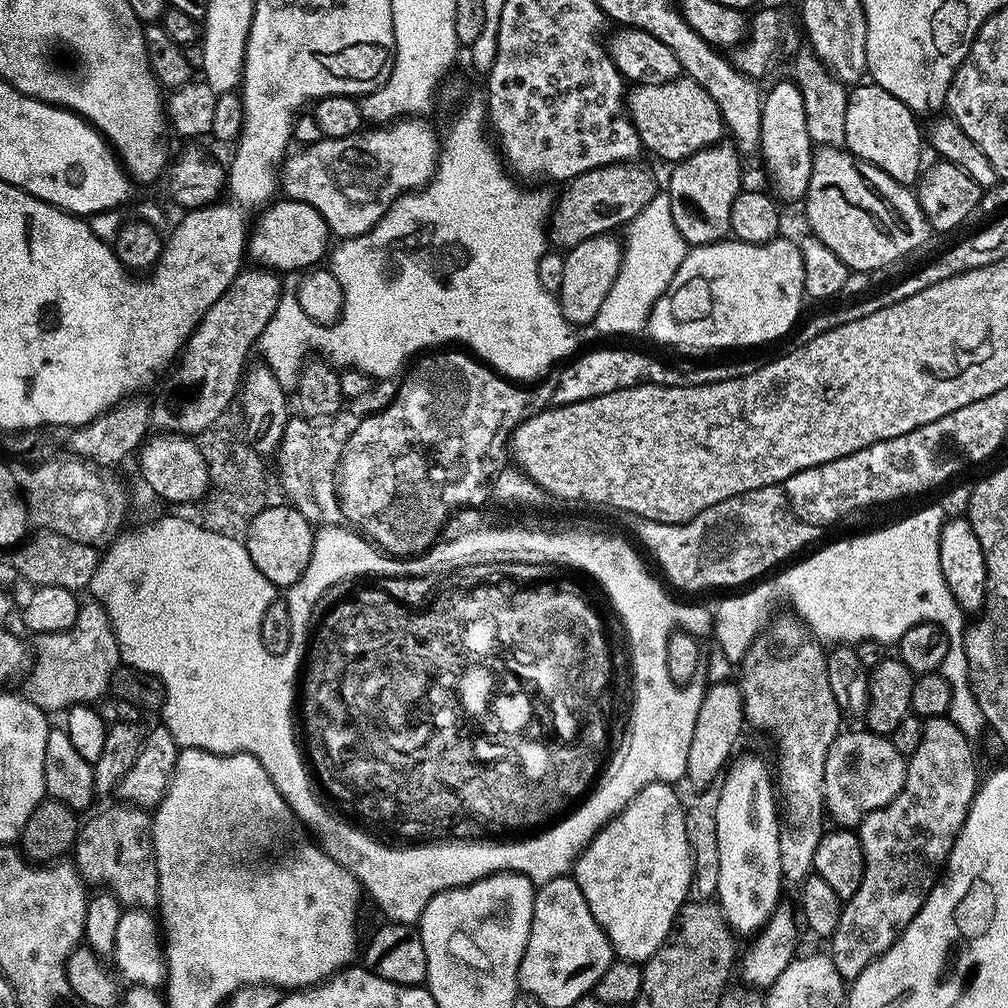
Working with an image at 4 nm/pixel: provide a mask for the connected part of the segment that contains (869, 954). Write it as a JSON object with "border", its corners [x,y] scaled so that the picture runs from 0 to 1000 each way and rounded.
{"border":[[[922,710],[916,715],[916,726],[911,742],[907,744],[904,750],[900,751],[899,757],[899,776],[895,780],[895,784],[887,791],[882,798],[875,800],[871,804],[867,804],[863,808],[859,808],[859,812],[851,819],[851,828],[853,838],[855,839],[855,847],[857,848],[857,870],[855,871],[855,879],[851,879],[851,883],[846,889],[836,894],[833,902],[833,910],[831,911],[831,923],[827,923],[827,927],[823,931],[823,947],[830,959],[831,966],[839,974],[844,974],[855,966],[855,962],[859,962],[859,958],[874,948],[879,942],[883,942],[883,938],[887,938],[887,935],[899,923],[899,919],[903,919],[903,915],[915,903],[917,896],[921,894],[922,887],[929,874],[934,872],[935,862],[940,856],[940,848],[944,846],[946,835],[950,831],[950,827],[954,823],[954,819],[960,811],[960,805],[964,799],[964,793],[968,791],[970,781],[970,769],[968,770],[968,750],[964,747],[966,742],[965,735],[958,732],[958,728],[954,728],[954,724],[950,724],[950,720],[946,720],[946,716],[942,716],[939,710]]]}

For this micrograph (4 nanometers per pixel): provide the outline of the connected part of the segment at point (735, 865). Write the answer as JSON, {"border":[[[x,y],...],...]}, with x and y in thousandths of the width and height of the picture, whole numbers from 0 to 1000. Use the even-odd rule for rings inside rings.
{"border":[[[732,750],[721,759],[713,779],[714,791],[708,797],[712,823],[710,889],[727,926],[749,927],[757,921],[772,899],[773,893],[770,892],[776,880],[773,857],[776,813],[772,809],[767,767],[762,767],[761,760],[750,750]]]}

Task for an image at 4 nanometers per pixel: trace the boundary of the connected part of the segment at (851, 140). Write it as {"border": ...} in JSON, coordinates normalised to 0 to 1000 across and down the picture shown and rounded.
{"border":[[[864,81],[850,82],[841,91],[836,146],[851,158],[871,165],[891,182],[908,184],[915,171],[915,166],[913,167],[915,127],[909,124],[909,119],[910,112],[903,110],[891,97],[887,97],[887,93],[875,89]]]}

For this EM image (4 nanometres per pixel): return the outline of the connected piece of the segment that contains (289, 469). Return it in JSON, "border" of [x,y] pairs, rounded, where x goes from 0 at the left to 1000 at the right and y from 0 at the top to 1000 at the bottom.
{"border":[[[340,407],[322,417],[308,418],[299,413],[287,416],[272,455],[278,468],[276,477],[286,486],[286,499],[313,523],[338,521],[342,515],[334,494],[333,468],[339,446],[357,422],[357,413]]]}

